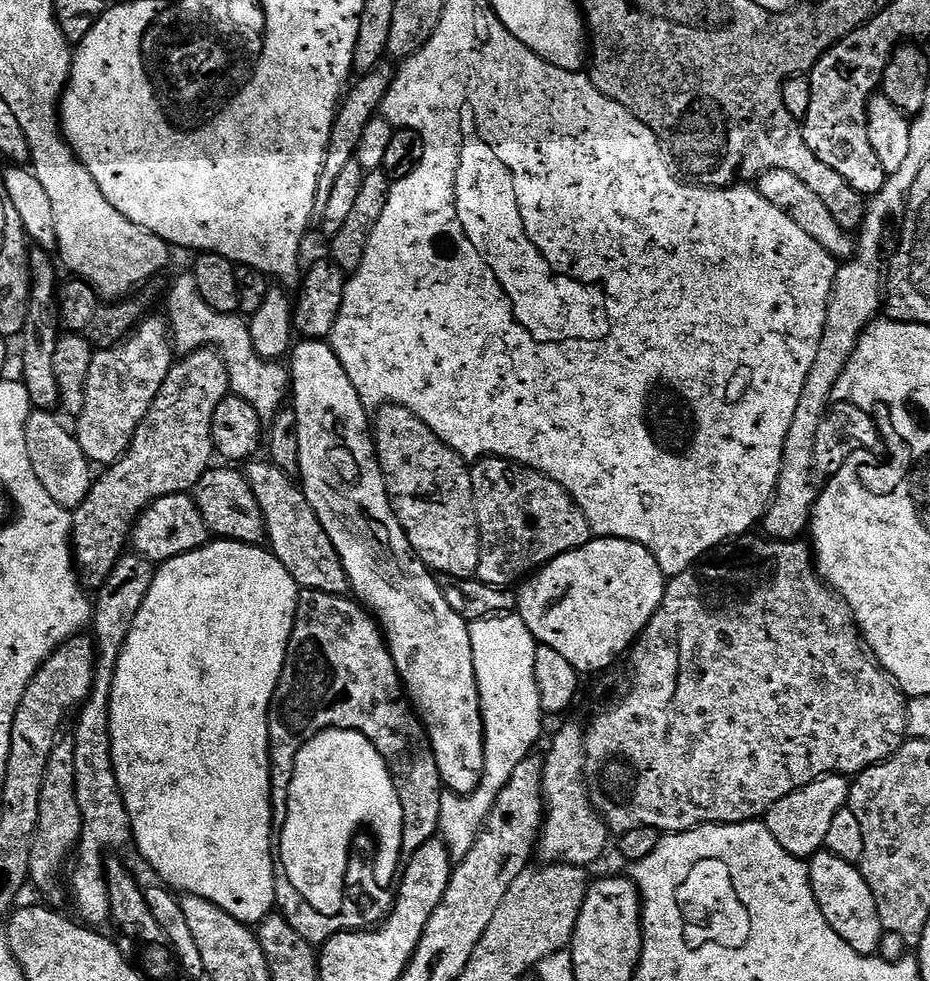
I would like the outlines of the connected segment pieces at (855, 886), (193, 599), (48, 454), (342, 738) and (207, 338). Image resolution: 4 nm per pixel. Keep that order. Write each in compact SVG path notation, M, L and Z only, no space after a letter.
M827 850L814 853L807 865L818 910L822 910L822 918L830 922L834 934L838 934L842 942L847 942L854 950L858 950L858 954L871 956L879 953L880 939L885 933L882 918L878 918L874 894L870 894L870 886L866 886L859 867Z
M216 538L209 543L203 544L198 550L194 550L190 554L182 554L178 558L166 561L164 564L157 567L156 577L150 586L150 594L146 594L146 602L142 602L142 610L138 610L138 614L130 626L130 634L126 638L126 646L122 646L122 654L118 658L118 666L114 670L114 686L110 694L110 746L112 747L114 774L118 778L118 786L120 787L120 793L124 799L124 805L130 814L132 840L134 841L134 845L136 844L137 850L140 851L141 858L164 879L161 881L163 881L167 887L180 894L206 898L210 902L214 902L214 906L226 910L226 914L238 918L241 922L249 926L259 925L260 921L266 919L267 916L273 915L274 909L276 908L276 873L278 868L274 863L274 829L272 827L272 803L270 802L268 711L270 710L270 702L274 698L274 690L278 686L278 678L284 669L284 659L288 653L290 634L292 633L294 622L296 621L296 603L299 597L300 592L297 589L294 578L290 578L290 570L286 570L286 566L282 566L282 562L278 562L276 555L264 546L243 544L237 540L221 540Z
M33 410L26 422L26 450L30 450L30 466L34 466L34 474L38 474L38 482L42 482L46 494L58 506L75 510L90 494L94 468L86 454L82 454L73 429L69 425L67 428L56 414L52 410Z
M328 728L318 733L299 751L295 759L294 777L291 779L287 800L287 822L278 834L278 864L294 882L294 887L318 914L333 916L340 908L341 876L344 872L345 853L347 852L348 836L352 836L352 828L361 824L360 820L368 820L368 825L376 829L380 838L379 877L383 884L389 880L401 883L403 877L398 875L398 869L404 868L409 858L413 856L400 844L402 830L400 821L402 802L398 798L398 790L392 781L390 770L378 754L378 750L361 732L345 728Z
M195 275L180 276L171 281L166 293L170 317L170 335L175 351L187 354L196 348L214 348L222 354L228 367L228 382L233 396L240 396L254 410L258 410L260 419L271 422L285 407L290 396L290 372L283 363L275 360L263 360L254 350L248 320L243 315L227 316L218 310L206 306L206 298L198 294L198 282Z

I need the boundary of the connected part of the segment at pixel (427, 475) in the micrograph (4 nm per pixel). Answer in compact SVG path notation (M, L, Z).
M384 403L375 409L374 439L390 506L416 556L441 577L457 581L475 577L480 527L469 465L422 418L397 404Z

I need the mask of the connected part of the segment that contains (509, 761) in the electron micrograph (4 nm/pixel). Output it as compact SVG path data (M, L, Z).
M519 614L490 615L482 620L469 623L470 650L474 650L474 674L478 682L480 695L480 709L484 719L484 773L480 784L473 792L459 796L447 790L442 794L442 810L440 811L439 835L452 855L453 861L459 860L470 854L470 846L474 846L477 836L484 828L492 803L502 794L502 786L510 782L510 774L514 774L518 762L522 762L533 751L532 748L540 740L544 732L545 713L540 711L538 698L538 682L534 682L534 654L536 653L537 640L532 637L532 631Z

